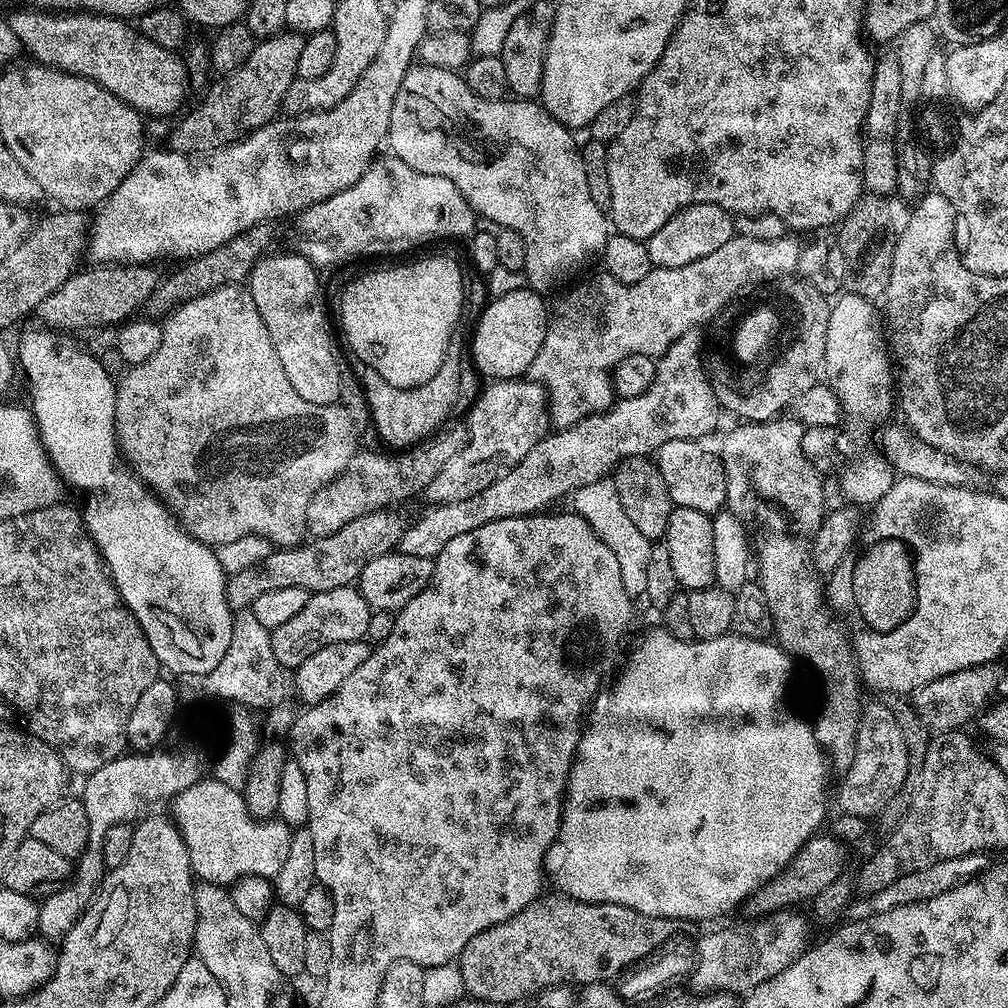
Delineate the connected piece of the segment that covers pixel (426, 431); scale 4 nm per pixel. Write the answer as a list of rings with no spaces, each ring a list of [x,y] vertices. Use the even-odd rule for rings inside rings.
[[[449,346],[442,366],[438,366],[438,374],[434,374],[430,382],[422,382],[422,386],[413,388],[390,386],[390,382],[386,382],[386,378],[382,378],[382,374],[378,374],[374,366],[357,359],[351,361],[352,371],[364,385],[371,427],[376,427],[377,434],[389,444],[385,444],[389,449],[410,448],[421,440],[427,440],[443,426],[444,413],[448,412],[448,408],[452,406],[453,396],[456,396],[457,355],[459,353],[454,346]]]

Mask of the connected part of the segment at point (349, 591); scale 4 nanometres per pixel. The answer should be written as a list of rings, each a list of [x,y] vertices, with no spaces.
[[[356,586],[311,593],[306,606],[302,606],[294,618],[290,618],[283,626],[271,629],[274,655],[285,669],[295,670],[302,662],[306,662],[306,658],[310,658],[310,654],[322,650],[322,646],[365,639],[373,611]]]

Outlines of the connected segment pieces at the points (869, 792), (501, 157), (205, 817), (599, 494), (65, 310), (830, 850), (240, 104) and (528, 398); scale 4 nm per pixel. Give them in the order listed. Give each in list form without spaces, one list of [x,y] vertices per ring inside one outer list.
[[[865,703],[860,709],[860,721],[856,727],[856,749],[850,770],[843,773],[840,784],[840,812],[855,816],[876,818],[886,802],[898,793],[907,776],[907,750],[902,733],[895,721],[896,713],[884,704]]]
[[[416,62],[406,70],[398,98],[394,98],[386,144],[392,147],[389,148],[391,155],[406,162],[406,166],[454,182],[477,217],[484,219],[485,216],[500,228],[522,234],[526,242],[526,262],[522,271],[527,287],[533,292],[548,294],[579,264],[586,263],[595,252],[597,255],[604,251],[610,235],[610,220],[605,209],[590,198],[578,141],[566,125],[556,121],[535,99],[482,98],[470,90],[459,71]]]
[[[201,778],[190,785],[190,787],[184,789],[184,791],[178,792],[176,796],[173,797],[172,803],[174,803],[172,806],[172,810],[174,812],[174,814],[172,814],[172,818],[176,827],[183,835],[183,841],[186,842],[187,853],[190,855],[193,875],[197,879],[200,879],[205,883],[230,886],[235,881],[249,874],[275,878],[278,871],[282,870],[283,863],[285,863],[287,859],[287,852],[290,851],[290,842],[292,841],[293,833],[291,827],[287,826],[285,822],[281,820],[254,821],[253,817],[251,817],[248,812],[248,807],[245,806],[244,795],[239,789],[232,788],[230,785],[215,778],[209,778],[209,780],[207,780],[207,778]]]
[[[605,478],[577,488],[571,493],[570,500],[576,515],[581,516],[591,526],[594,534],[598,534],[598,538],[606,542],[606,546],[610,546],[614,558],[618,558],[618,570],[622,570],[622,586],[626,586],[628,595],[633,598],[643,597],[653,541],[648,540],[646,534],[641,534],[635,528],[634,522],[630,522],[626,510],[622,510],[622,498],[618,498],[615,479]]]
[[[102,264],[91,267],[85,272],[73,272],[70,279],[54,290],[54,294],[46,294],[46,298],[38,302],[34,316],[44,323],[41,325],[45,329],[68,334],[64,332],[76,332],[79,328],[104,328],[107,324],[118,326],[143,307],[158,279],[157,269],[146,264]]]
[[[831,834],[812,836],[777,876],[767,880],[759,890],[752,893],[746,907],[753,912],[751,914],[753,917],[759,918],[771,916],[773,912],[783,912],[793,906],[800,906],[796,904],[807,905],[818,894],[822,894],[822,890],[826,890],[826,886],[830,886],[830,882],[834,882],[838,874],[846,870],[844,852],[846,852],[845,845],[841,844],[835,836]]]
[[[291,30],[261,39],[254,54],[250,54],[241,68],[221,75],[217,79],[220,81],[205,94],[204,101],[189,116],[179,117],[180,125],[172,132],[171,151],[208,154],[215,149],[235,144],[245,136],[251,136],[254,130],[277,119],[286,90],[290,90],[290,86],[298,79],[296,71],[303,45],[304,36]]]
[[[531,378],[497,380],[489,383],[476,397],[466,423],[469,430],[466,446],[462,446],[462,450],[438,470],[434,482],[424,488],[422,496],[429,500],[429,505],[462,502],[462,498],[479,494],[490,486],[490,482],[518,466],[549,431],[548,393]]]

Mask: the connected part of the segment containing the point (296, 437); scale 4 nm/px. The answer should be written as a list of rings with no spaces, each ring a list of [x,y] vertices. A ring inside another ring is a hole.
[[[227,284],[210,294],[202,294],[202,298],[194,298],[180,305],[163,321],[162,342],[158,350],[154,350],[154,355],[146,358],[146,362],[131,365],[127,371],[124,377],[119,377],[116,385],[114,418],[119,455],[136,479],[156,493],[160,503],[172,513],[177,524],[189,536],[209,546],[235,542],[247,536],[266,538],[276,548],[294,548],[297,544],[305,543],[308,536],[306,506],[310,506],[310,498],[314,498],[322,486],[346,470],[358,451],[358,428],[339,403],[318,406],[318,402],[306,402],[306,398],[301,398],[298,390],[290,386],[290,378],[286,378],[286,370],[282,370],[282,362],[278,362],[278,350],[274,350],[274,342],[270,342],[270,330],[266,330],[266,322],[262,322],[262,314],[258,314],[258,306],[254,306],[254,298],[247,287]]]

